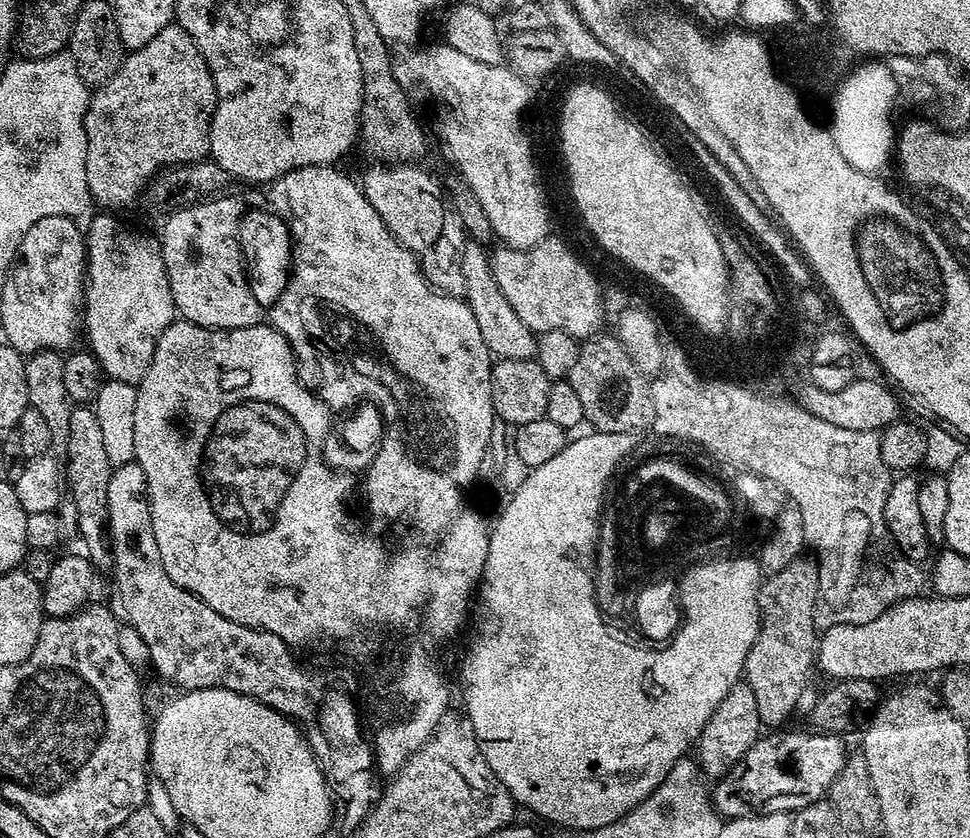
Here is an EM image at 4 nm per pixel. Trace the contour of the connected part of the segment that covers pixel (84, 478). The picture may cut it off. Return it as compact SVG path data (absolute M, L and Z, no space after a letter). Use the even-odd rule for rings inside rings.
M73 407L66 455L66 492L74 502L74 510L78 510L76 536L84 543L83 551L93 565L107 565L112 559L112 535L108 529L106 494L114 466L106 454L106 446L102 446L102 429L98 427L98 418L91 407Z

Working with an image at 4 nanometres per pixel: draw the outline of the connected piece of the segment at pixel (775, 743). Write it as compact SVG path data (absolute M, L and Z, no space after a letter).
M823 730L812 732L788 732L785 736L761 735L752 751L745 756L719 781L714 788L714 807L721 817L737 815L740 800L776 800L788 804L796 796L796 804L803 806L817 799L827 785L838 778L846 759L843 735Z

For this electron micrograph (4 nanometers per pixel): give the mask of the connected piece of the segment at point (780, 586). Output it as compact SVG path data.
M797 562L769 575L760 586L760 629L744 663L743 683L754 690L761 725L784 724L800 704L808 671L817 663L816 601L820 574L815 563Z

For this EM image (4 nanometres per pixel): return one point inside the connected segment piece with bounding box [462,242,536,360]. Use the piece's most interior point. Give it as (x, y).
(506, 336)

